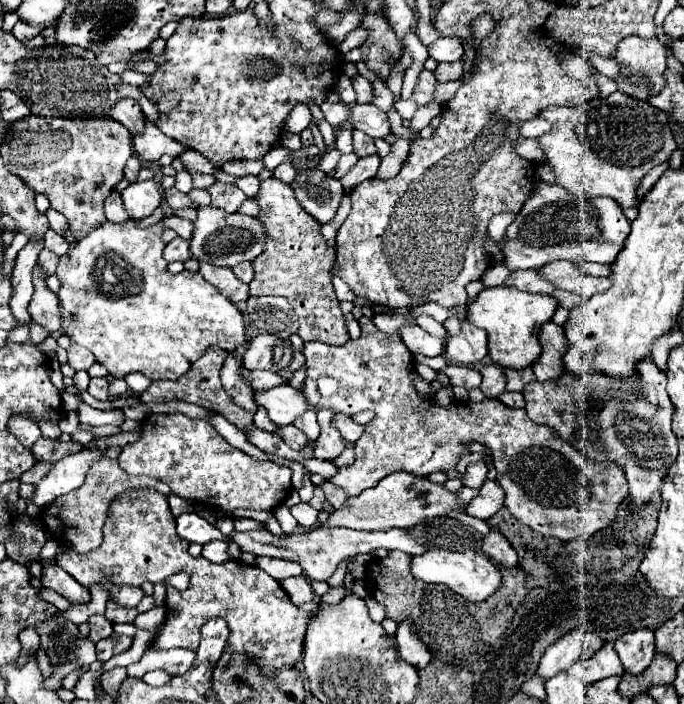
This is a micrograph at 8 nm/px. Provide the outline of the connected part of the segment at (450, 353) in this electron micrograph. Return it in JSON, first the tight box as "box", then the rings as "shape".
{"box":[446,320,488,364],"shape":[[[462,320],[460,332],[446,338],[446,358],[454,364],[476,364],[488,356],[488,334],[486,330]]]}

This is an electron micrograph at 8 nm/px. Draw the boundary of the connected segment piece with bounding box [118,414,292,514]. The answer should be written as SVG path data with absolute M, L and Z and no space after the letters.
M150 414L142 422L140 438L134 444L126 444L122 448L118 456L118 466L130 476L150 476L162 480L172 488L172 494L186 500L190 498L196 502L206 502L210 506L220 508L224 514L232 514L238 508L274 510L288 498L292 476L292 470L288 466L254 460L242 450L230 446L208 422L192 420L184 414Z

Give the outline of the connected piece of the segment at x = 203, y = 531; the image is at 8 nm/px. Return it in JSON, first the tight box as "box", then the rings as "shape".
{"box":[176,514,224,544],"shape":[[[182,514],[176,518],[176,532],[186,542],[206,544],[210,540],[224,540],[224,534],[198,514]]]}

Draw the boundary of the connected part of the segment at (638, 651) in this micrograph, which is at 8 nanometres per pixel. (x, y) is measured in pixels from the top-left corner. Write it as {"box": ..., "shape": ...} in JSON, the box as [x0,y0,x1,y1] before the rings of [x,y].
{"box":[614,628,656,676],"shape":[[[648,628],[628,632],[628,634],[620,636],[620,640],[616,640],[614,648],[620,656],[620,662],[626,670],[626,674],[638,676],[648,668],[648,664],[656,656],[654,632],[648,630]]]}

